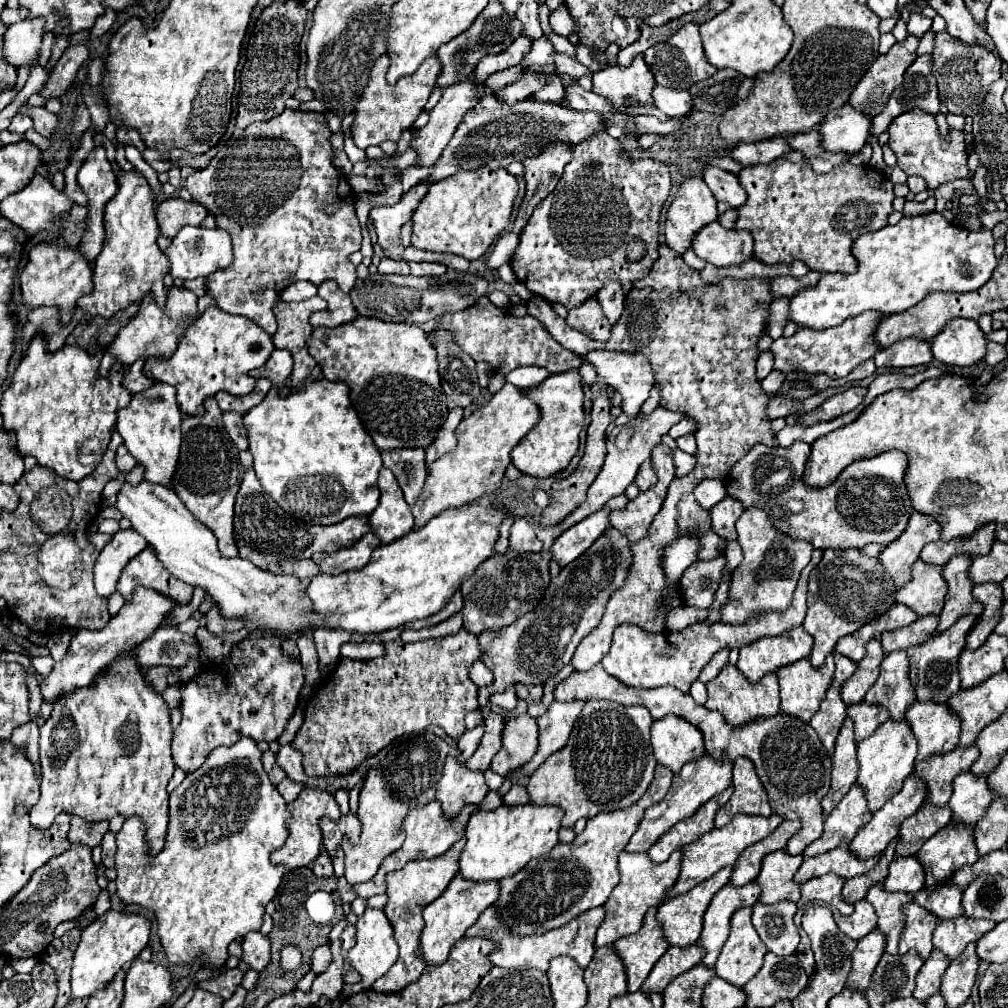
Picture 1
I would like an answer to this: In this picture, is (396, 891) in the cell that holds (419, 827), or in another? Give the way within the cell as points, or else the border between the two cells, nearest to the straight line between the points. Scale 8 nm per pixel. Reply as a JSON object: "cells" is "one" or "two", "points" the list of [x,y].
{"cells":"two","points":[[386,893],[386,876],[390,872],[401,870],[409,861],[422,861],[423,859],[440,857],[457,841],[462,840],[464,836]]}

